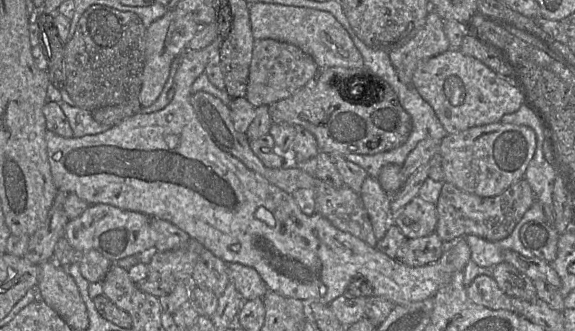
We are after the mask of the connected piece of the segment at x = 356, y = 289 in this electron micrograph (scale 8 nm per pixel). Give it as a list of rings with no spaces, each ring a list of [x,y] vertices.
[[[218,35],[202,50],[182,53],[182,63],[174,79],[174,96],[164,109],[153,113],[135,113],[95,135],[64,138],[47,130],[48,159],[58,191],[76,194],[89,205],[109,204],[167,220],[227,264],[239,263],[254,268],[269,290],[306,304],[320,302],[330,305],[343,294],[348,298],[382,297],[396,305],[409,304],[433,298],[439,288],[450,281],[453,272],[463,272],[471,260],[465,236],[445,242],[443,254],[435,263],[417,267],[405,265],[358,237],[337,229],[319,213],[304,214],[292,194],[271,184],[242,160],[222,150],[202,126],[190,97],[194,81],[205,72],[212,58],[219,57],[223,41],[224,38]]]

